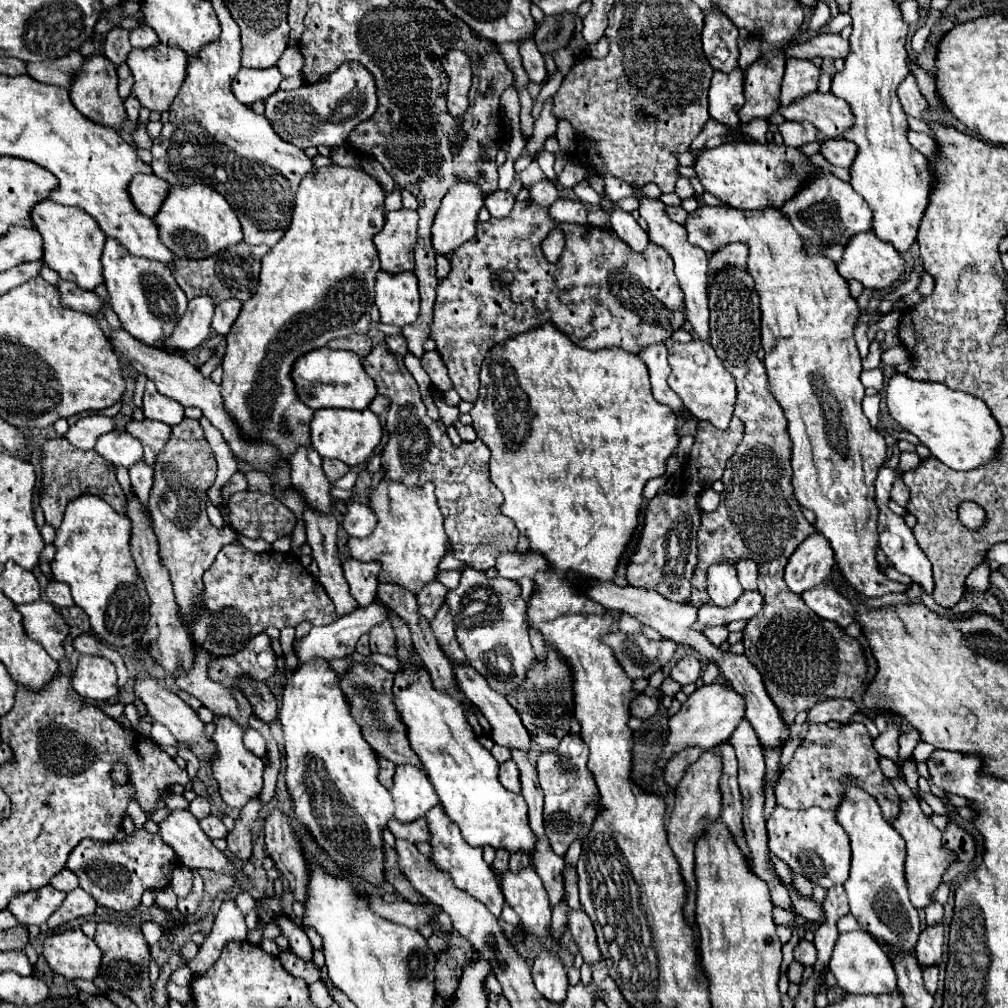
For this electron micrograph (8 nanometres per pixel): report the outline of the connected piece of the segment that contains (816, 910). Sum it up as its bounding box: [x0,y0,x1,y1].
[786,884,824,922]

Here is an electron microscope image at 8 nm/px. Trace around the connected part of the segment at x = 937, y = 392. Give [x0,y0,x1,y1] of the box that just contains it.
[886,374,1002,470]

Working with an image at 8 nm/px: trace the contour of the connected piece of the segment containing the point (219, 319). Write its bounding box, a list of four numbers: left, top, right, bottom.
[212,300,242,334]

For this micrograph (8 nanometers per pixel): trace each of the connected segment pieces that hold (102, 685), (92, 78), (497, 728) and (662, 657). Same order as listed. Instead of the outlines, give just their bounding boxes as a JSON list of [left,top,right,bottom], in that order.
[[72,656,118,700],[70,56,126,128],[452,664,530,750],[604,630,676,680]]

